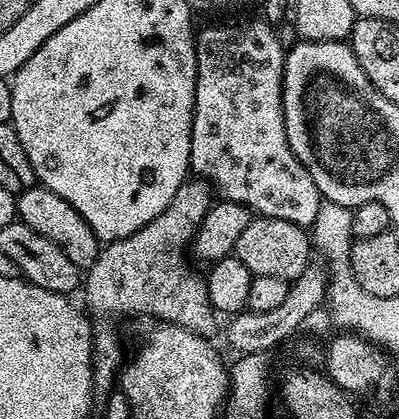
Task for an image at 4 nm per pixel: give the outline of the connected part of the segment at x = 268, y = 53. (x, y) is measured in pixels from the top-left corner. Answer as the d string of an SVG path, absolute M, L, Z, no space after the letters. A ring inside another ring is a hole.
M263 18L249 20L246 24L217 24L214 28L205 28L196 33L197 37L197 81L195 82L195 110L193 111L193 125L191 126L191 158L189 166L194 177L200 178L211 185L212 191L222 200L239 202L249 207L249 211L257 216L267 218L283 218L283 222L295 222L303 229L308 229L319 214L323 197L321 191L315 186L311 174L305 168L299 158L291 150L287 142L287 130L283 118L283 98L281 87L283 86L283 70L285 69L286 45L281 45L277 37L278 29L269 24Z

